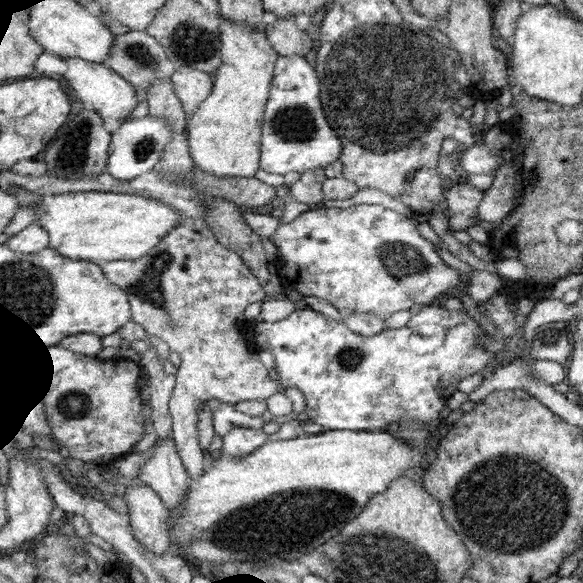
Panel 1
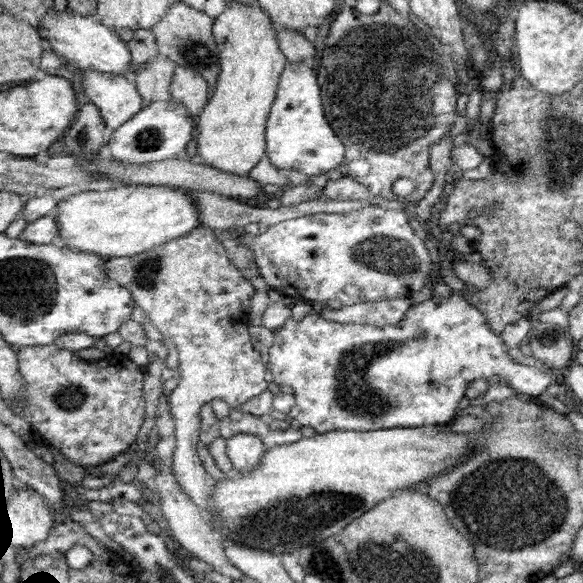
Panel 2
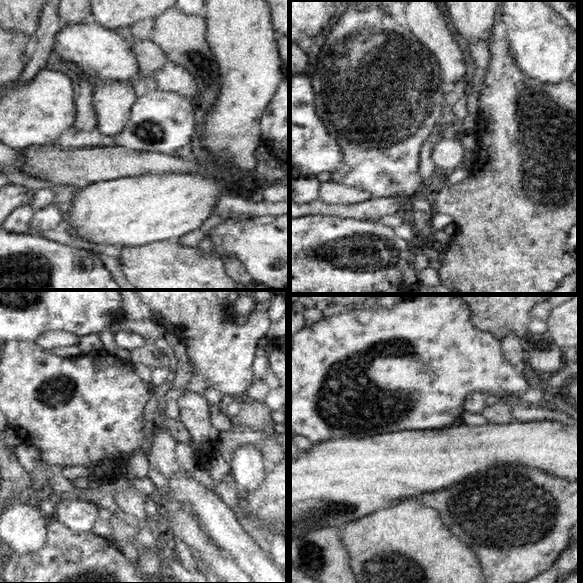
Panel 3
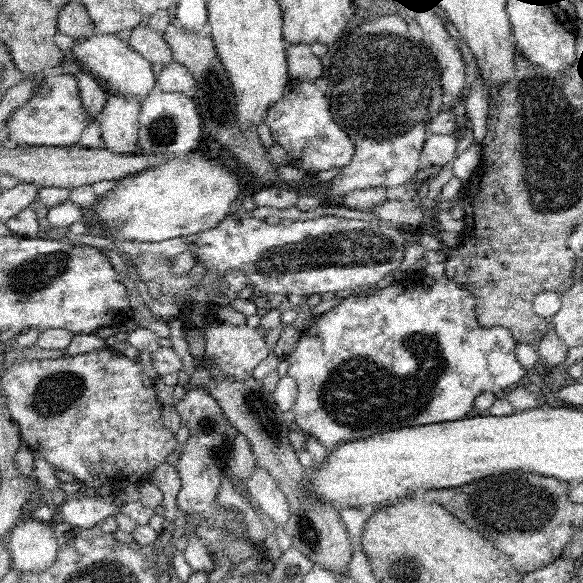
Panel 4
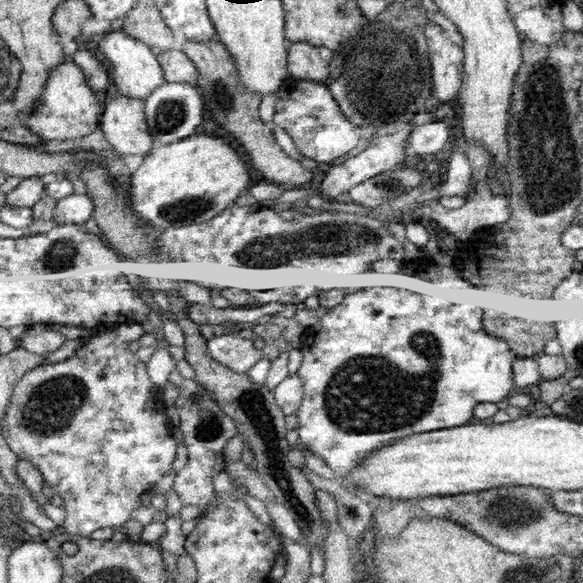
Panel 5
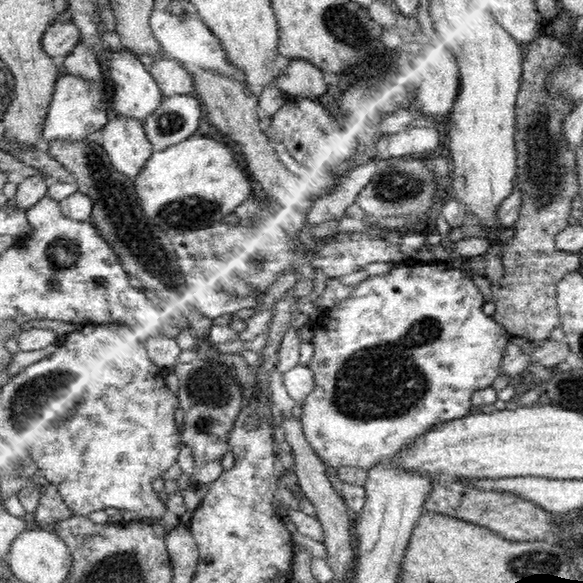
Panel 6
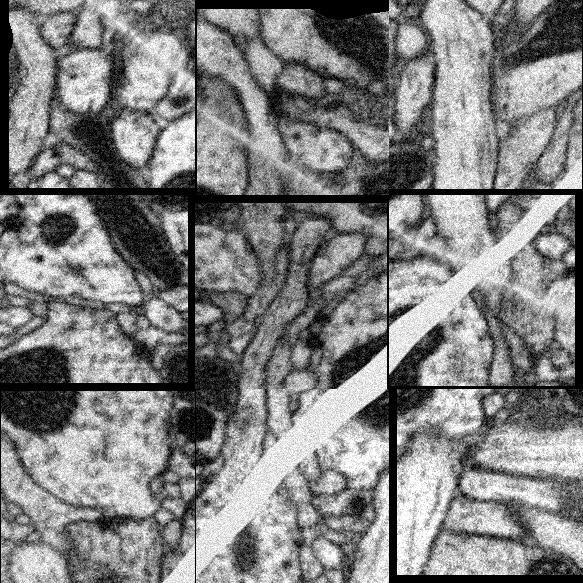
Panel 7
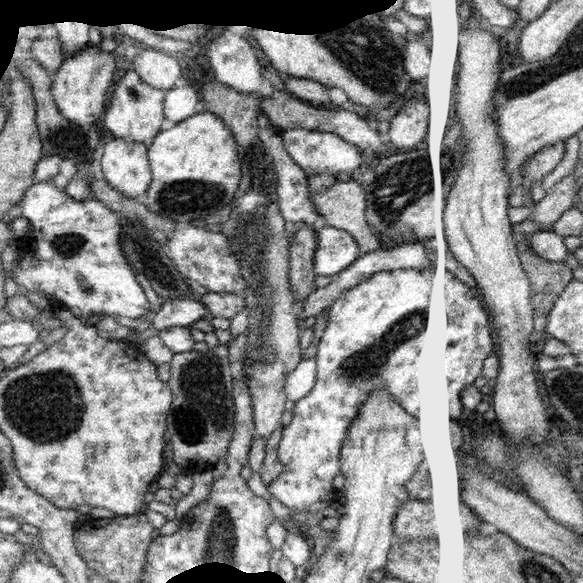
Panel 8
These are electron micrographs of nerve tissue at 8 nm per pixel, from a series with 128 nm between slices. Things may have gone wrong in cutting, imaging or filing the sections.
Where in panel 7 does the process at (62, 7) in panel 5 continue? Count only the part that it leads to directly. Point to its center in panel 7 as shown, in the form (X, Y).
(58, 30)

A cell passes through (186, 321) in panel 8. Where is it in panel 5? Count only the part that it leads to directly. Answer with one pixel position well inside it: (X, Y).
(207, 313)

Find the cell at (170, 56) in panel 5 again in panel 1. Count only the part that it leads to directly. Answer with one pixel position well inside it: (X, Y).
(194, 87)

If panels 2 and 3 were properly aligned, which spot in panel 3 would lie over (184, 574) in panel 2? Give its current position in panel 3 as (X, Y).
(177, 572)

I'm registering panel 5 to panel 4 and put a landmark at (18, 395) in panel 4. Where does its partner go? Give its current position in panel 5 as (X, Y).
(18, 404)

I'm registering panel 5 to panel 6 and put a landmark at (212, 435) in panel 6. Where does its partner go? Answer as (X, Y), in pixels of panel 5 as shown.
(208, 445)

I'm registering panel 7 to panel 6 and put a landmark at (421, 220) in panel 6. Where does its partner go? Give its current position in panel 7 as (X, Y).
(400, 215)

